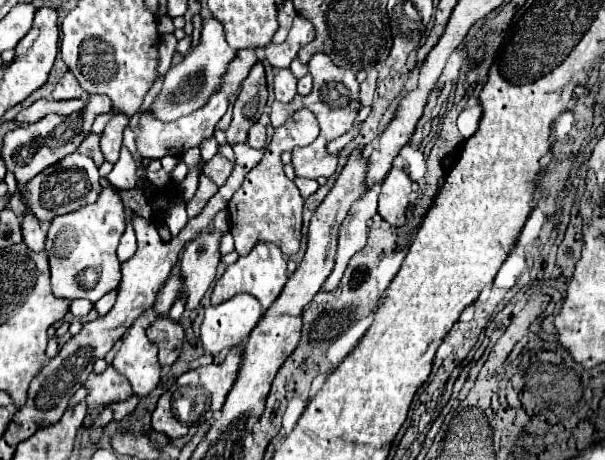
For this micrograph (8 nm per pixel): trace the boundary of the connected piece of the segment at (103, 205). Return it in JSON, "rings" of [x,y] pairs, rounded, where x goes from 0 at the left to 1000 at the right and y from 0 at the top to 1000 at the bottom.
{"rings":[[[170,409],[170,422],[154,448],[121,465],[91,474],[78,504],[74,548],[84,578],[84,626],[94,648],[124,652],[144,648],[160,657],[170,639],[187,630],[200,609],[200,570],[193,565],[193,530],[207,500],[207,452],[193,413]]]}

